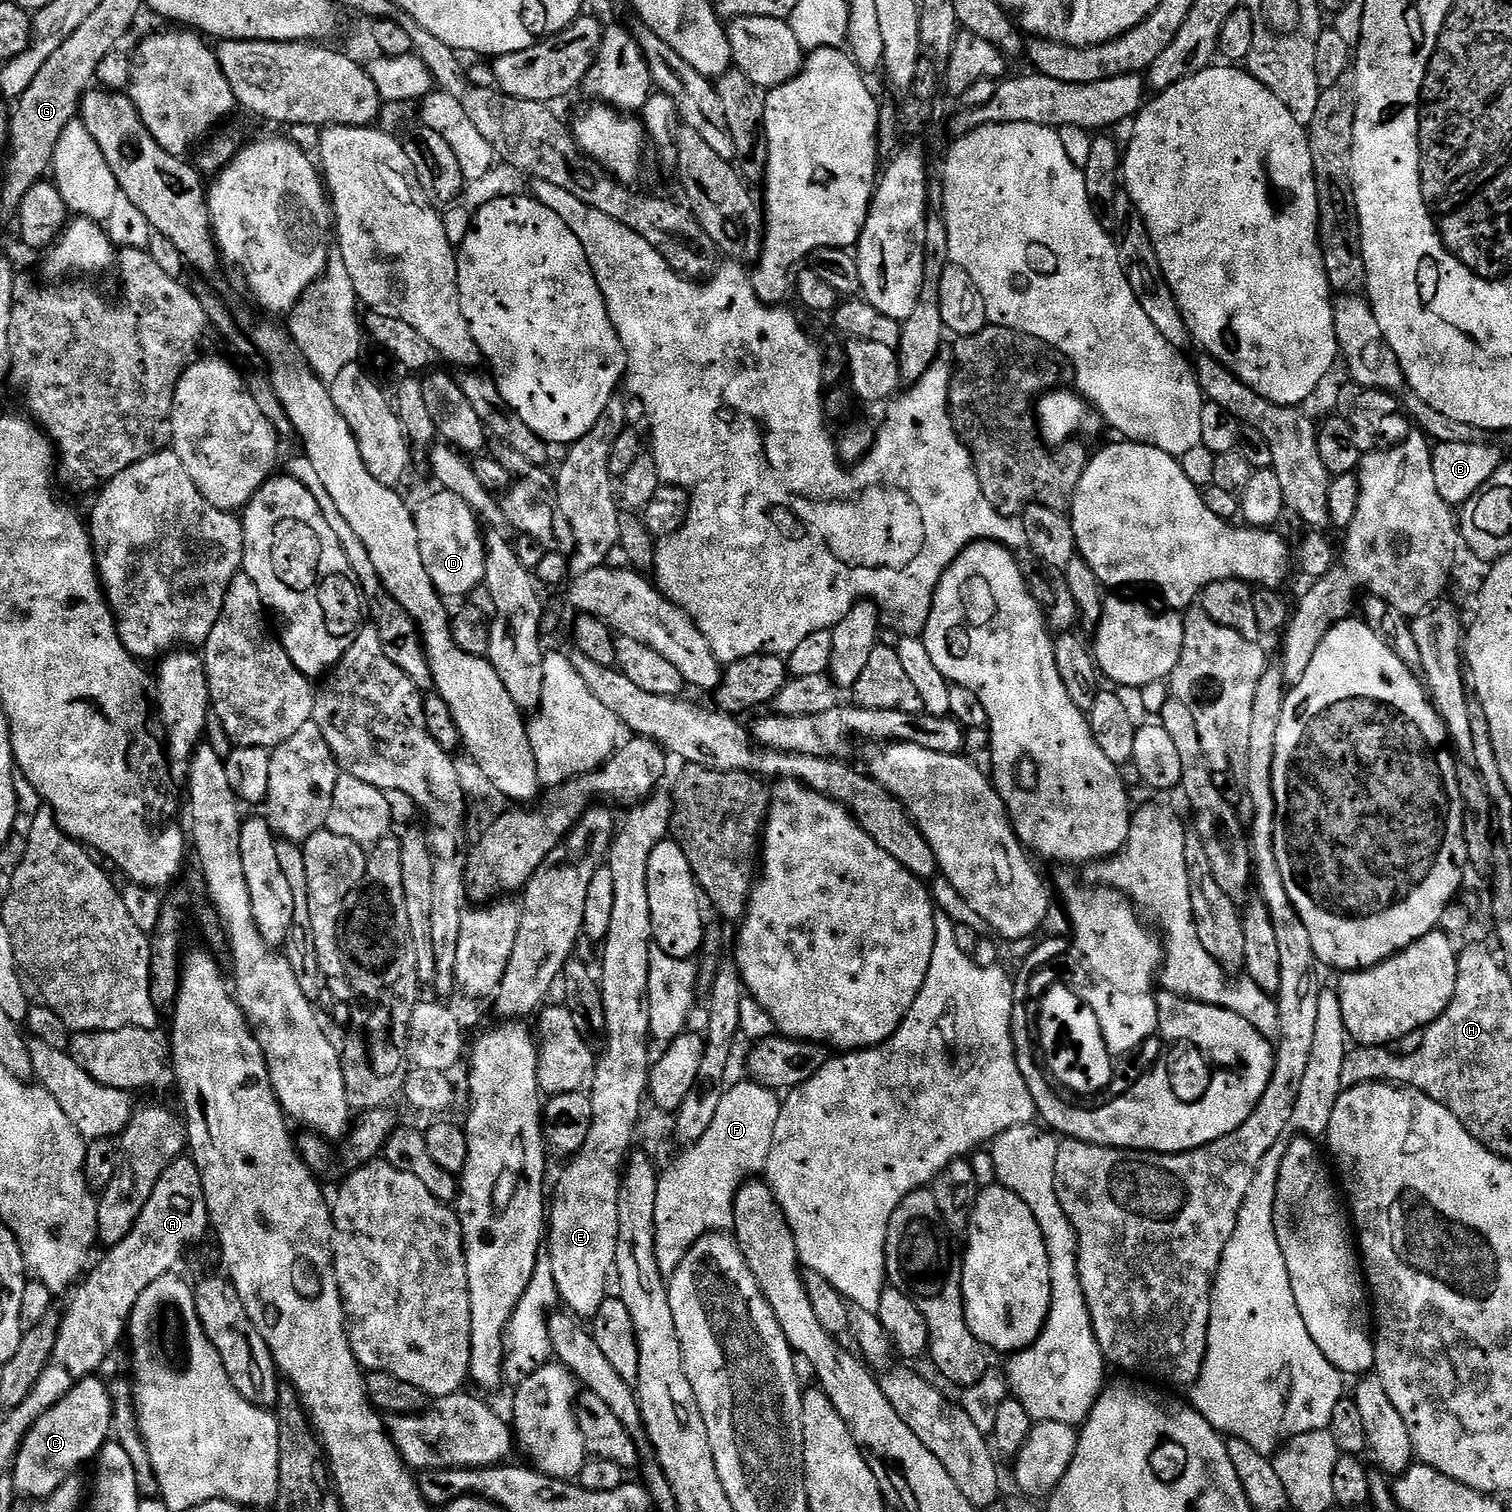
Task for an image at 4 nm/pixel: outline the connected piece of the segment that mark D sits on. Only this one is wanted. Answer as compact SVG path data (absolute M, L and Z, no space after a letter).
M436 490L420 505L415 505L414 515L418 542L422 550L422 563L426 566L426 574L430 574L430 582L445 598L451 596L471 597L475 588L484 582L484 537L481 521L472 507L458 494L450 494Z

